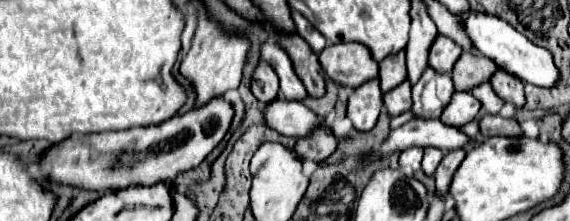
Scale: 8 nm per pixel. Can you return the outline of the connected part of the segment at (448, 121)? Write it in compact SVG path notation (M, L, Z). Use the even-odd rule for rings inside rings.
M453 93L451 101L443 107L441 121L445 125L461 127L477 117L479 107L481 107L481 103L471 93Z

